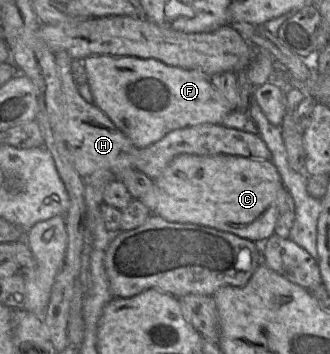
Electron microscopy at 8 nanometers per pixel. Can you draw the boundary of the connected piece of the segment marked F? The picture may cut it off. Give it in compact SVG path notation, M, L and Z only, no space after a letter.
M91 55L83 60L94 104L138 148L159 141L170 131L198 124L221 124L231 111L210 77L197 69L167 65L157 59Z

